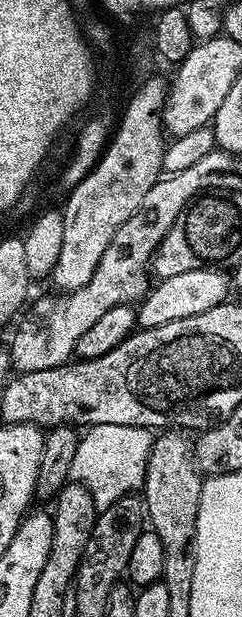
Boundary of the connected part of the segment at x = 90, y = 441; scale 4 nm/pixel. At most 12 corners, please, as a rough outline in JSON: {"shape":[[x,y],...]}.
{"shape":[[87,427],[70,478],[96,512],[142,488],[155,435]]}

